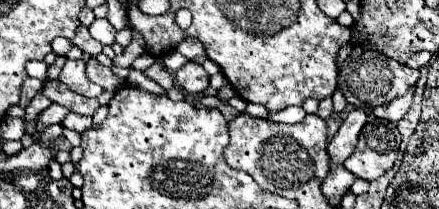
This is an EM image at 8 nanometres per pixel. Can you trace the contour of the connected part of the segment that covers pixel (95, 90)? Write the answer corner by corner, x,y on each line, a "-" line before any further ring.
67,60
61,74
59,74
59,80
63,84
67,84
73,92
77,94
83,94
83,96
89,96
89,98
97,98
105,92
105,88
101,88
99,84
91,82
85,74
85,62
83,60

